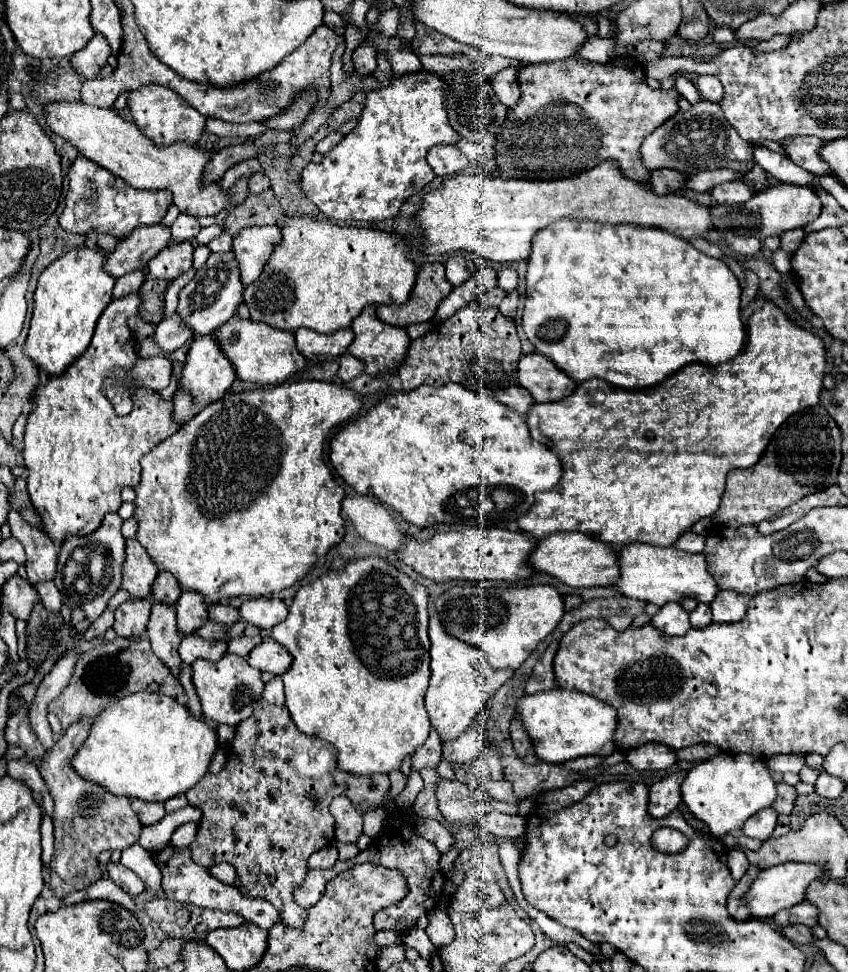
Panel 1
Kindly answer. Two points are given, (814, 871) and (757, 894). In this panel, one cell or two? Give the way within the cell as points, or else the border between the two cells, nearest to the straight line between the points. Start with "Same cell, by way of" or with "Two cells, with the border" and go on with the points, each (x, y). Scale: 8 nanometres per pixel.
Same cell, by way of (776, 881)

